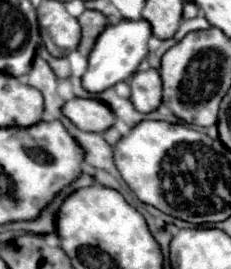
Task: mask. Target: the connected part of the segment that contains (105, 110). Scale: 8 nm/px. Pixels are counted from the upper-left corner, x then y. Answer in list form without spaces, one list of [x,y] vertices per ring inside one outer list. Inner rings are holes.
[[[74,98],[62,106],[62,114],[80,130],[86,132],[104,132],[114,124],[112,110],[92,98]]]

